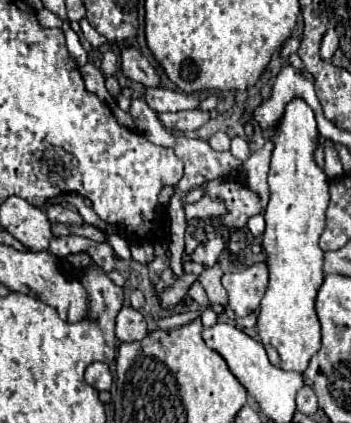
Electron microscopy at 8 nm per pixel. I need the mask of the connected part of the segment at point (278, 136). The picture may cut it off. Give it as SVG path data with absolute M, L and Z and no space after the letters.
M299 97L285 105L283 117L275 127L273 153L269 167L269 203L265 207L265 233L263 249L267 253L269 267L269 287L261 301L261 311L257 319L257 331L263 345L273 345L281 357L281 369L303 373L309 359L321 347L321 327L315 313L315 297L323 283L323 251L319 247L319 237L325 229L325 211L329 205L329 177L317 167L313 155L317 149L317 121L313 109Z

